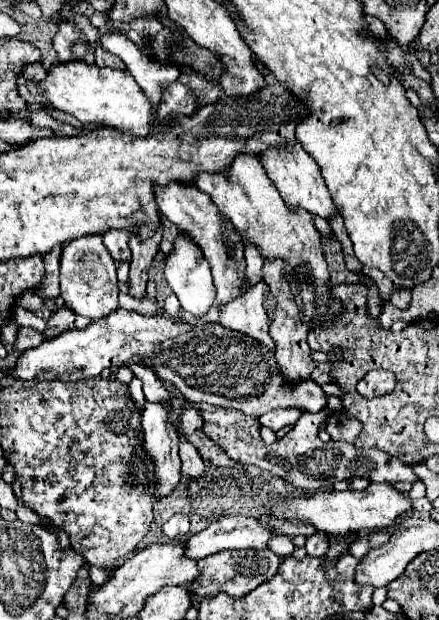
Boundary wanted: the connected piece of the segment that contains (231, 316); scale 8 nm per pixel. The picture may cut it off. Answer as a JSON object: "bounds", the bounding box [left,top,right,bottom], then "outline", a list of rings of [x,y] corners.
{"bounds":[219,281,273,351],"outline":[[[263,281],[247,285],[245,293],[231,299],[229,303],[219,305],[219,323],[227,329],[235,329],[253,337],[255,341],[265,343],[271,351],[273,339],[269,337],[271,315],[267,311],[267,285]]]}

